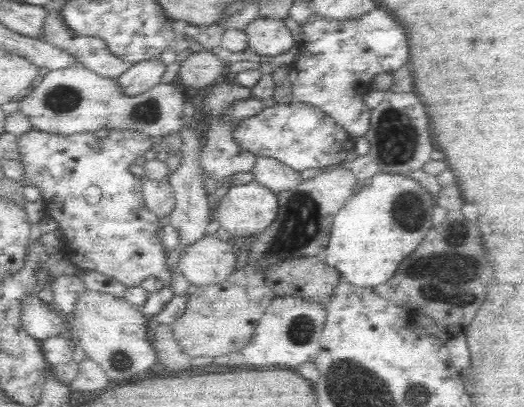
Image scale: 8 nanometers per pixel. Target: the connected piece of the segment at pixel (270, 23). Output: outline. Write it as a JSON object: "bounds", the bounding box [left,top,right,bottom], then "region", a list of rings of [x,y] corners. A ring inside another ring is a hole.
{"bounds":[244,17,296,59],"region":[[[257,17],[246,25],[244,31],[249,38],[248,48],[263,57],[272,59],[296,45],[283,20]]]}

